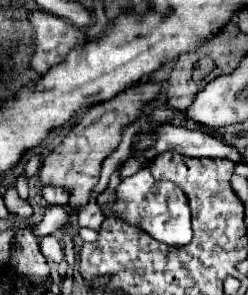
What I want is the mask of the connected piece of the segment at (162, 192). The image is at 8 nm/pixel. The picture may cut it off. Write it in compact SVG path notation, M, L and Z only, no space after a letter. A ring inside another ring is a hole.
M143 167L139 173L135 173L129 179L123 179L119 187L115 189L115 201L103 205L105 217L117 217L129 223L131 227L137 227L151 235L153 239L159 239L161 243L167 243L171 247L183 247L191 241L191 211L189 203L183 191L171 181L158 181L151 177L149 167ZM151 187L158 187L158 193L151 193ZM183 205L183 209L181 209ZM157 207L173 207L175 209L157 209Z

